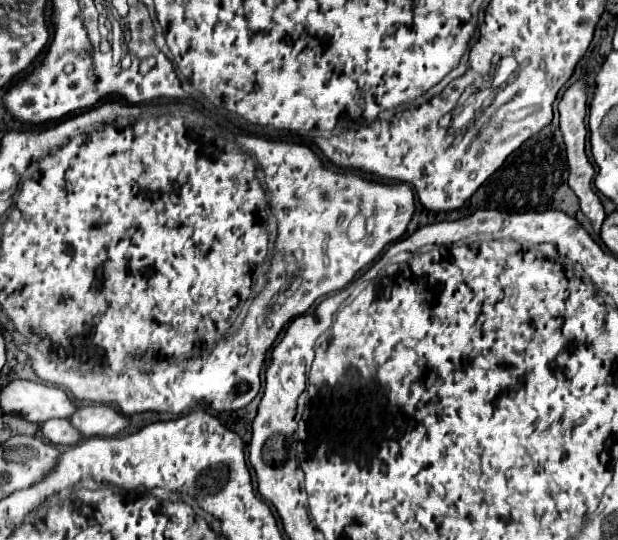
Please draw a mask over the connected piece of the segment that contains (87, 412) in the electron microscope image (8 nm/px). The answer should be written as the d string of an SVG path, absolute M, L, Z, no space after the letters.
M84 406L78 408L68 420L82 434L82 438L114 436L128 426L126 416L110 406Z

